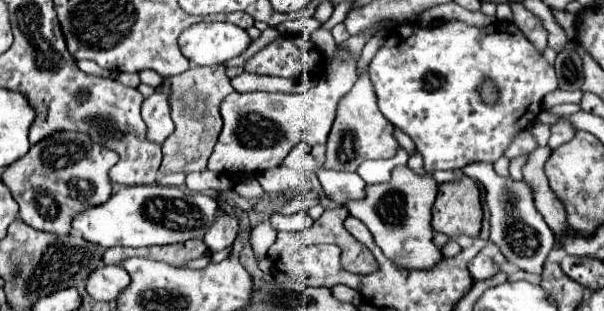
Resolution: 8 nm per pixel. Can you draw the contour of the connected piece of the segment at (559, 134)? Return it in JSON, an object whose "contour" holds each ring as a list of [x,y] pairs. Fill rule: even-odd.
{"contour":[[[557,122],[555,126],[551,126],[551,138],[549,138],[549,146],[551,148],[557,148],[565,142],[569,142],[573,138],[575,130],[571,128],[569,122]]]}

